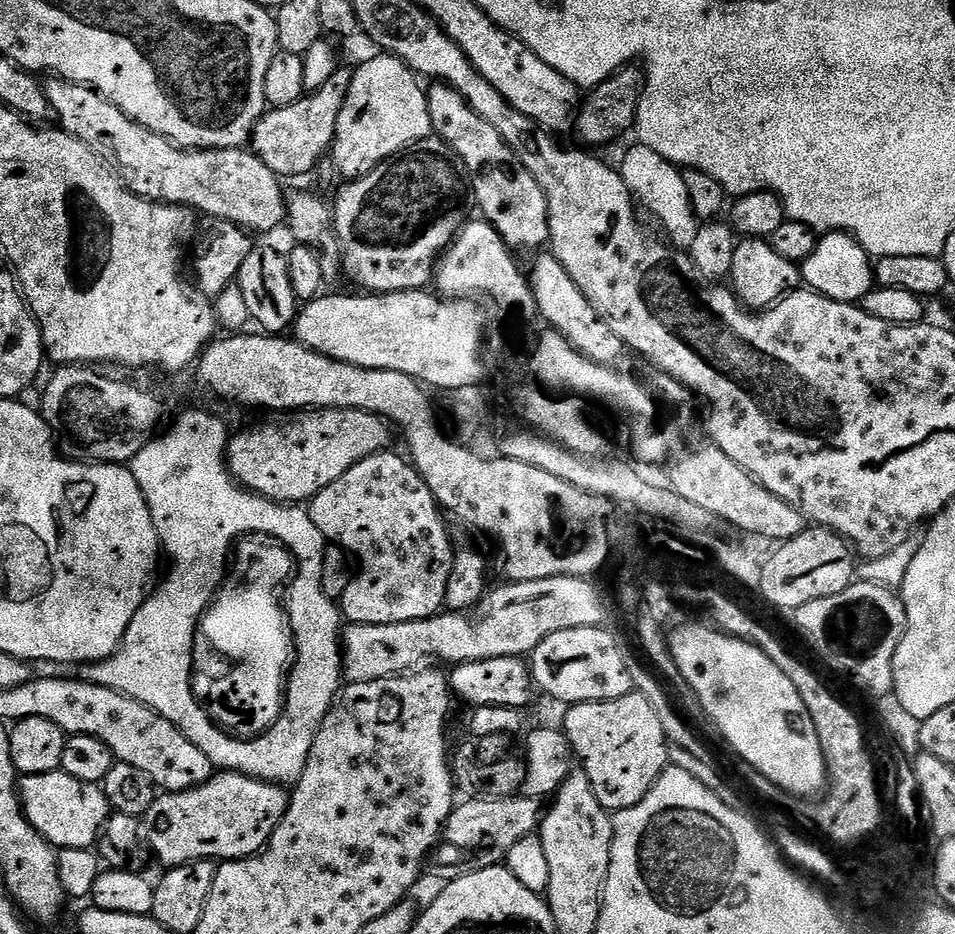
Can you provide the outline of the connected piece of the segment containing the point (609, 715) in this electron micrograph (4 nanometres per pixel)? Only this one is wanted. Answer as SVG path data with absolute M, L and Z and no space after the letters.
M633 690L622 698L573 704L565 712L568 713L564 716L564 724L562 723L564 737L570 742L573 757L592 784L594 798L598 798L598 802L602 802L606 811L613 814L638 806L638 802L646 798L656 779L670 764L670 743L665 730L662 730L661 719L654 714L653 707L638 690Z

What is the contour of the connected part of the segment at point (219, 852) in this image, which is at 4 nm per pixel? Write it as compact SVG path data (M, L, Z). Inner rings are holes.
M217 771L205 784L199 784L185 792L164 792L157 795L155 802L146 810L142 818L144 839L149 853L165 869L177 868L194 860L227 862L247 860L264 851L268 839L288 809L290 796L281 785L269 784L266 780L256 780L253 776L243 776L241 772Z

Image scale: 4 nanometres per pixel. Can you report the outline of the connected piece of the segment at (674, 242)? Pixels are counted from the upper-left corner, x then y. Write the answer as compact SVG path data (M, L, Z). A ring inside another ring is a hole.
M639 142L633 145L625 154L624 161L618 164L620 177L626 182L633 201L643 211L645 208L660 223L659 231L666 237L667 243L674 248L690 250L694 246L694 238L698 238L701 221L696 219L690 206L690 194L686 191L684 172L677 165L662 158L662 154L650 150L650 146Z

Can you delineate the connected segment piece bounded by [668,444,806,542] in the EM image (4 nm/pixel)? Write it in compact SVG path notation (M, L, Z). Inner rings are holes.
M705 445L693 453L679 453L671 461L673 464L668 482L676 493L698 506L705 507L723 523L732 524L748 536L758 535L785 542L804 531L806 518L798 509L784 499L770 494L748 472L723 454L719 447Z

